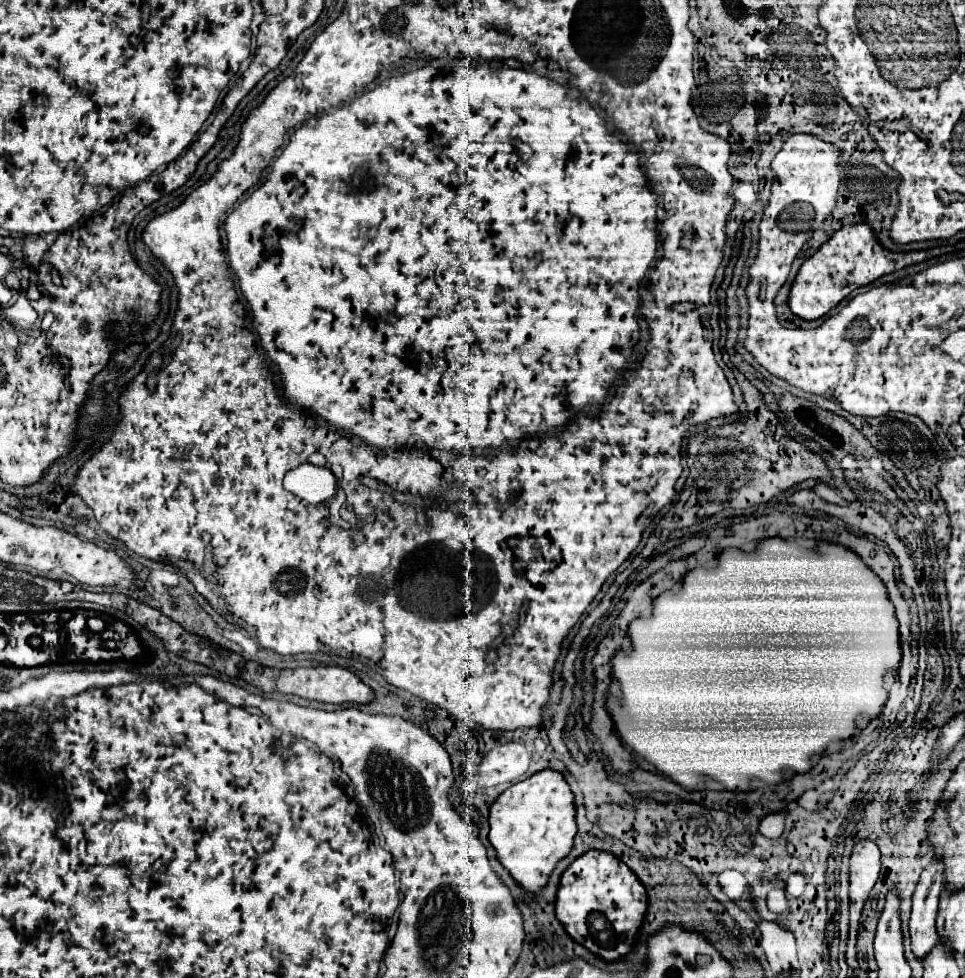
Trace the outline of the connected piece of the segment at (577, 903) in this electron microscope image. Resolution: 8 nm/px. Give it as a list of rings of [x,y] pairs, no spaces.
[[[589,851],[577,857],[577,861],[573,861],[561,877],[557,893],[557,919],[573,941],[603,961],[619,961],[633,949],[645,911],[647,893],[643,883],[623,861],[609,853]]]

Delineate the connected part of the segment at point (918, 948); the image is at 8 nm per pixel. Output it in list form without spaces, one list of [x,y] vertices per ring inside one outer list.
[[[931,859],[925,871],[921,873],[917,889],[913,893],[913,911],[909,919],[911,951],[915,953],[917,959],[925,959],[939,941],[935,917],[941,889],[943,889],[941,865],[937,865],[937,861]]]

